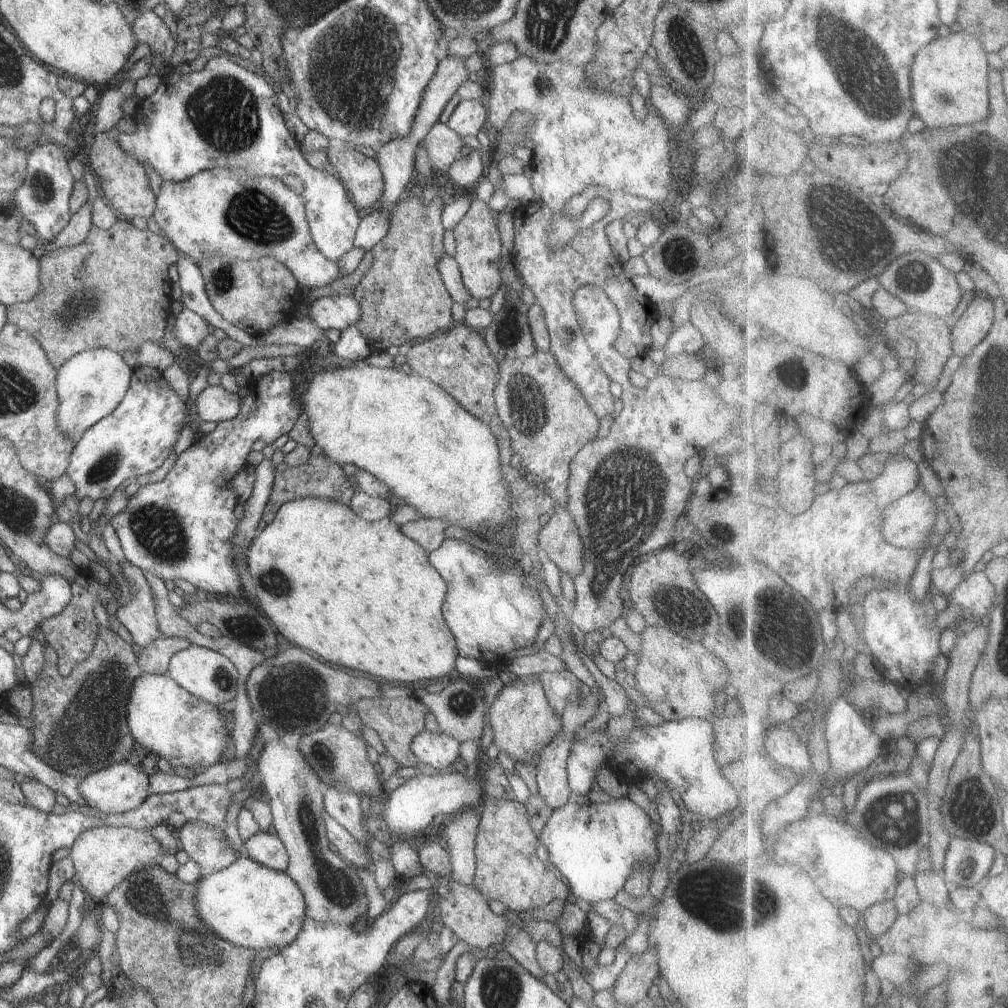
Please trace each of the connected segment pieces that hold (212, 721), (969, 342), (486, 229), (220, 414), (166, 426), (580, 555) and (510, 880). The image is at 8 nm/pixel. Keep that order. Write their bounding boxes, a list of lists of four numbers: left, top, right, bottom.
[[127,673,230,774],[952,295,996,359],[452,196,503,302],[194,385,241,422],[65,367,189,501],[538,504,584,579],[475,798,573,912]]

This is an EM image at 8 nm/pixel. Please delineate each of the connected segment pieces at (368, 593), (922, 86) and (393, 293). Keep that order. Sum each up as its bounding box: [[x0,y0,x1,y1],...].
[[247,497,459,684],[914,32,992,128],[353,194,455,352]]

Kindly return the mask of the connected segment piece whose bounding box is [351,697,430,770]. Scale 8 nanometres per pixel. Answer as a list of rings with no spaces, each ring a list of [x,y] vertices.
[[[394,697],[380,699],[360,699],[352,706],[361,718],[364,726],[373,728],[381,736],[386,748],[386,754],[392,756],[400,766],[417,766],[419,760],[411,749],[411,740],[424,728],[424,716],[430,712],[429,708],[416,697]]]

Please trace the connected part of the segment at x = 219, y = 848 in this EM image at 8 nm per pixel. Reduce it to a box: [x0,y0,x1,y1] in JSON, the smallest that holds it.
[173,821,242,871]

